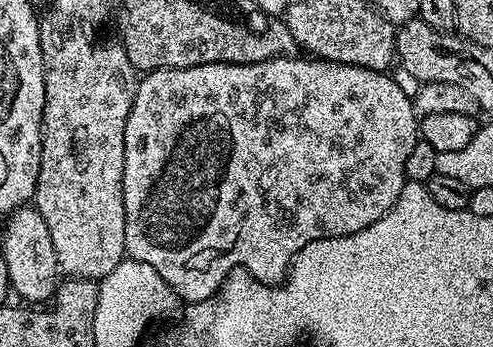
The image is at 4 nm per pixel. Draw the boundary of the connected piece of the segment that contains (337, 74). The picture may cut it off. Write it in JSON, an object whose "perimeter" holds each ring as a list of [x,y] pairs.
{"perimeter":[[[284,56],[281,58],[270,58],[264,62],[257,64],[201,64],[193,68],[181,68],[180,70],[153,70],[144,73],[138,79],[135,87],[135,99],[133,100],[133,108],[129,112],[129,120],[125,120],[125,176],[123,177],[123,195],[125,196],[125,248],[127,249],[126,257],[133,260],[141,260],[141,264],[149,264],[152,268],[157,268],[157,272],[162,278],[168,282],[171,289],[175,291],[180,299],[183,298],[187,304],[203,304],[213,290],[222,287],[225,279],[230,275],[231,271],[240,268],[252,274],[259,282],[264,282],[266,286],[277,286],[284,281],[287,271],[292,260],[297,256],[297,252],[301,252],[301,248],[305,248],[305,244],[309,244],[313,240],[321,240],[322,238],[340,238],[346,234],[356,234],[361,232],[361,228],[369,228],[369,224],[373,224],[377,220],[381,220],[381,216],[385,216],[385,212],[389,212],[389,208],[393,208],[393,204],[397,200],[397,196],[401,196],[401,188],[407,182],[407,173],[405,172],[405,159],[409,157],[409,152],[413,152],[413,144],[420,141],[419,123],[420,119],[415,113],[413,98],[410,93],[406,94],[393,79],[390,73],[381,70],[370,70],[369,68],[357,68],[356,66],[342,66],[339,62],[324,62],[316,60],[311,56],[299,56],[303,58],[295,58],[296,56]]]}

